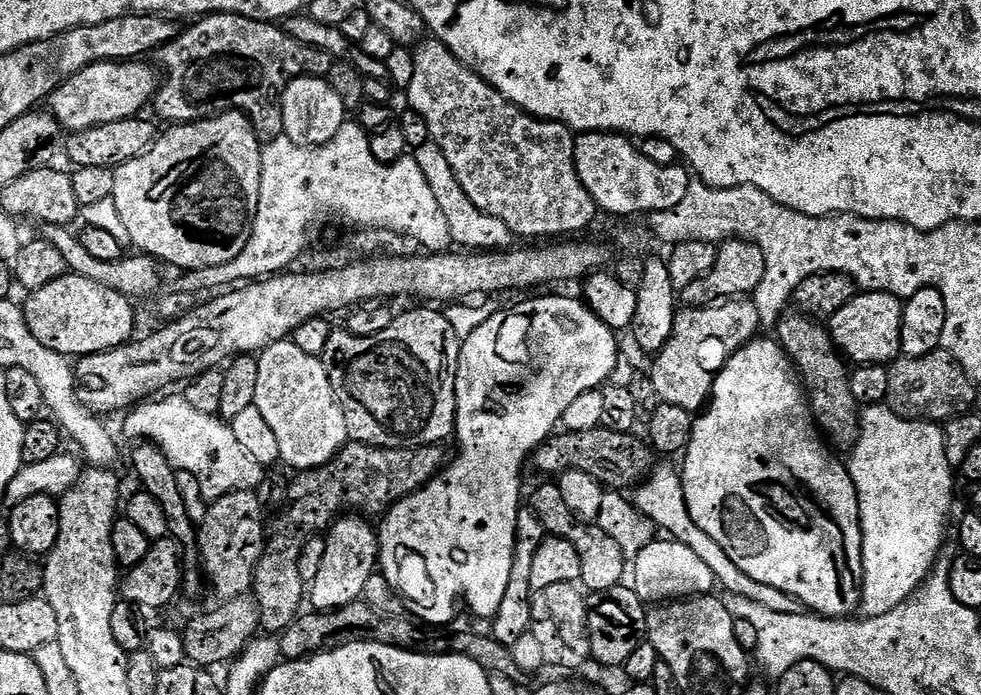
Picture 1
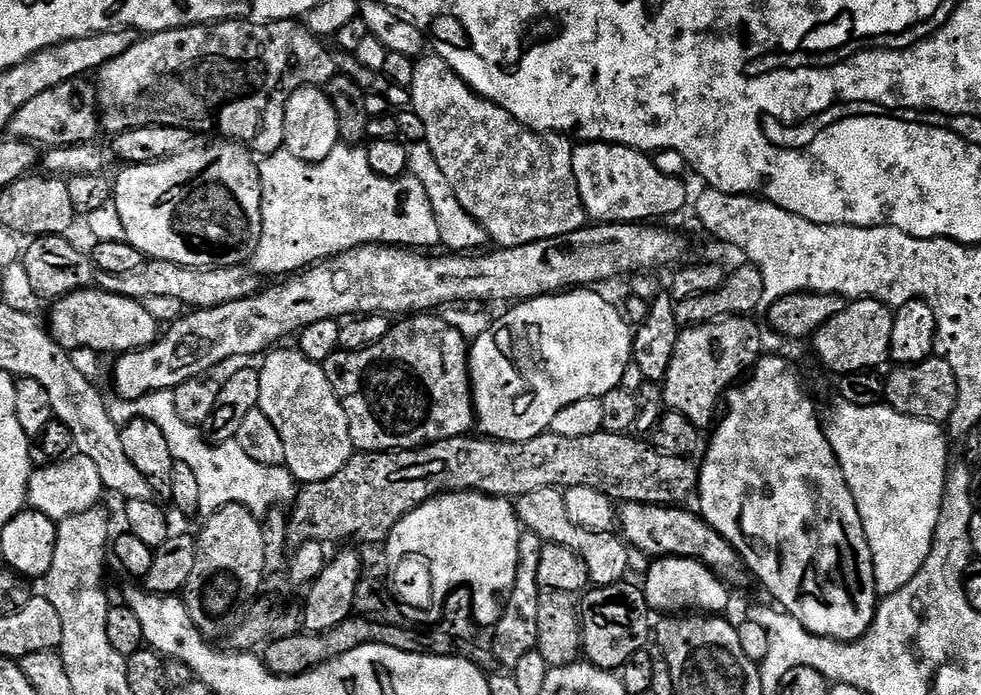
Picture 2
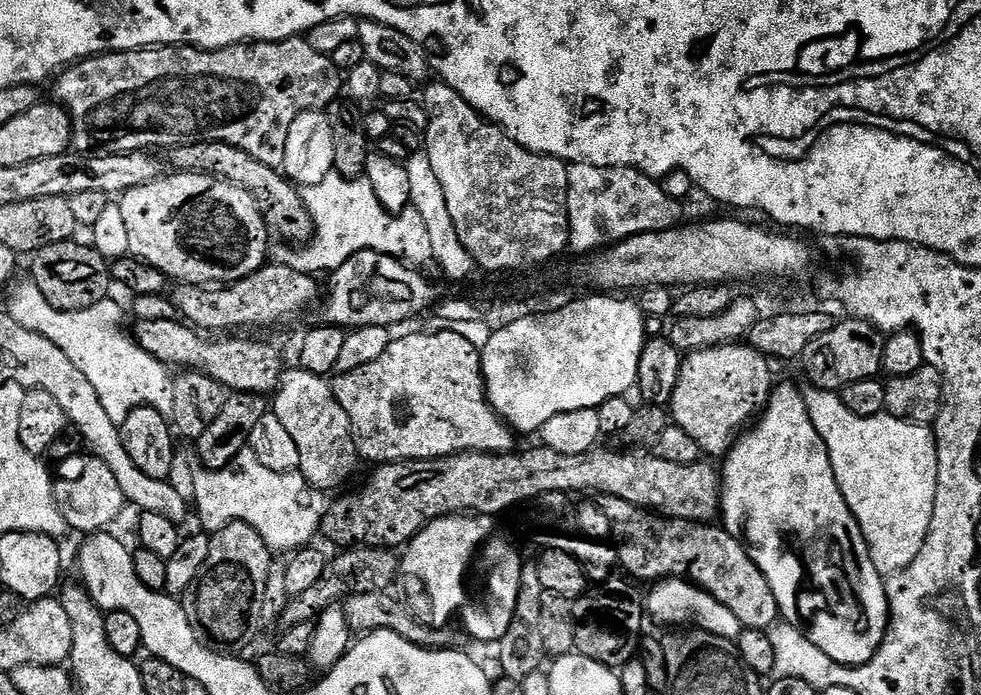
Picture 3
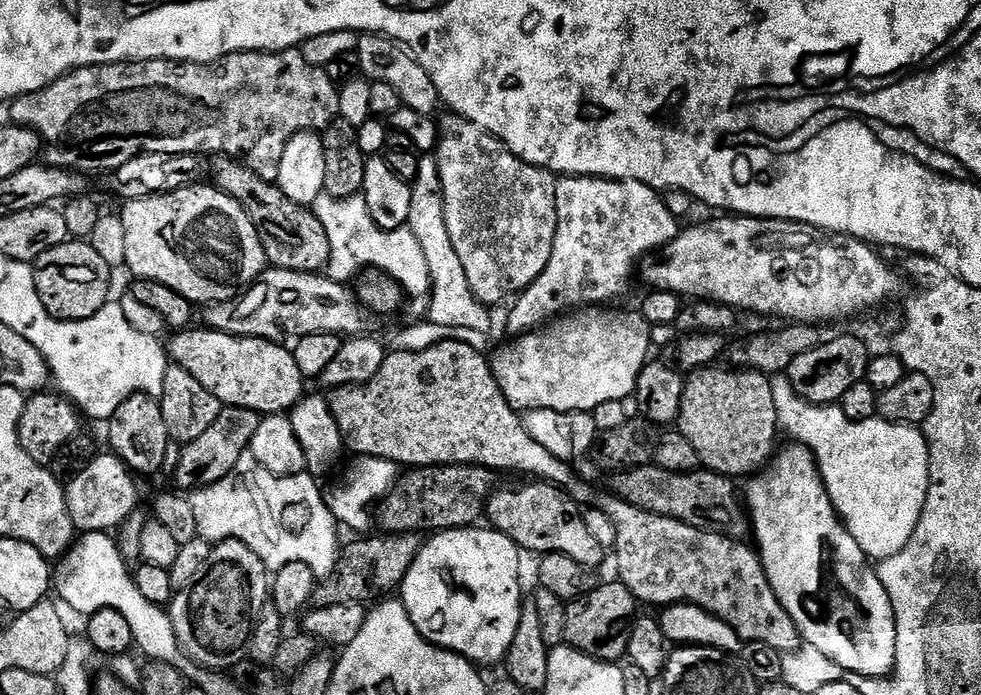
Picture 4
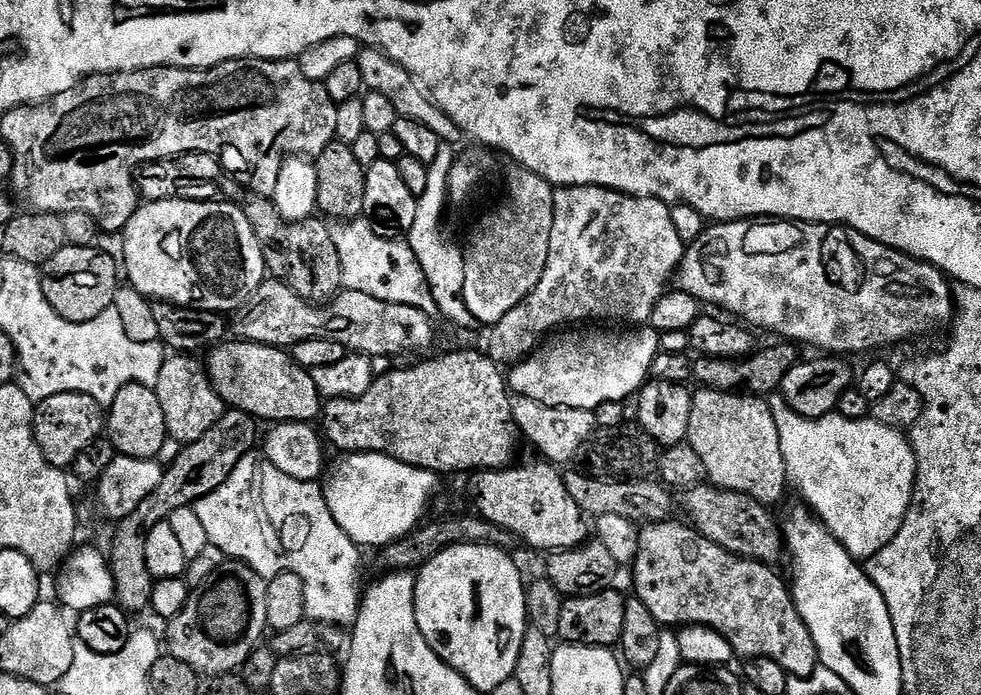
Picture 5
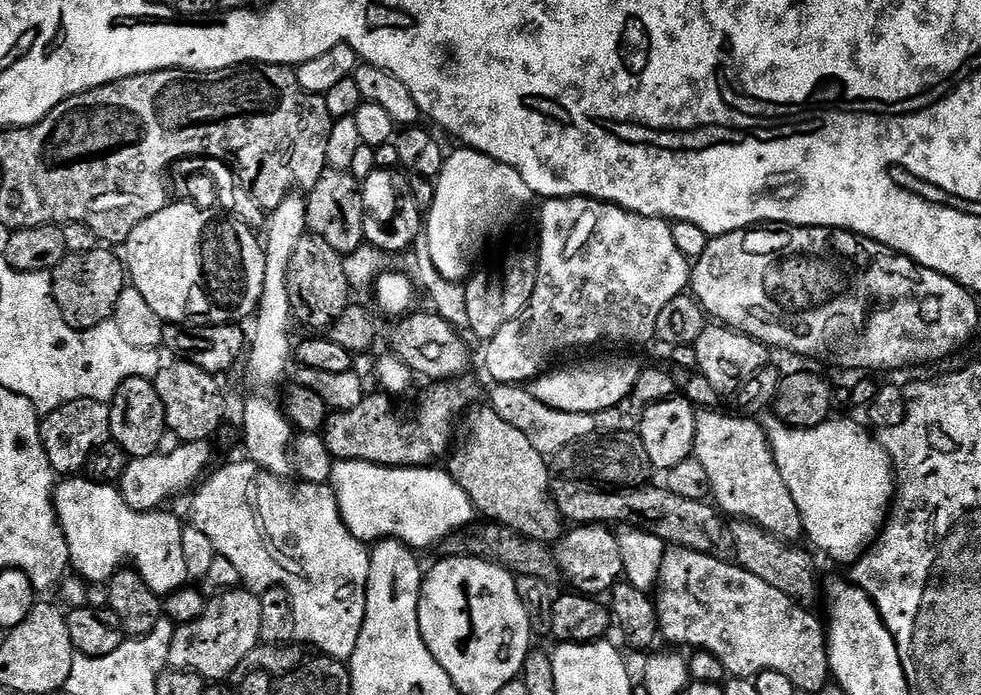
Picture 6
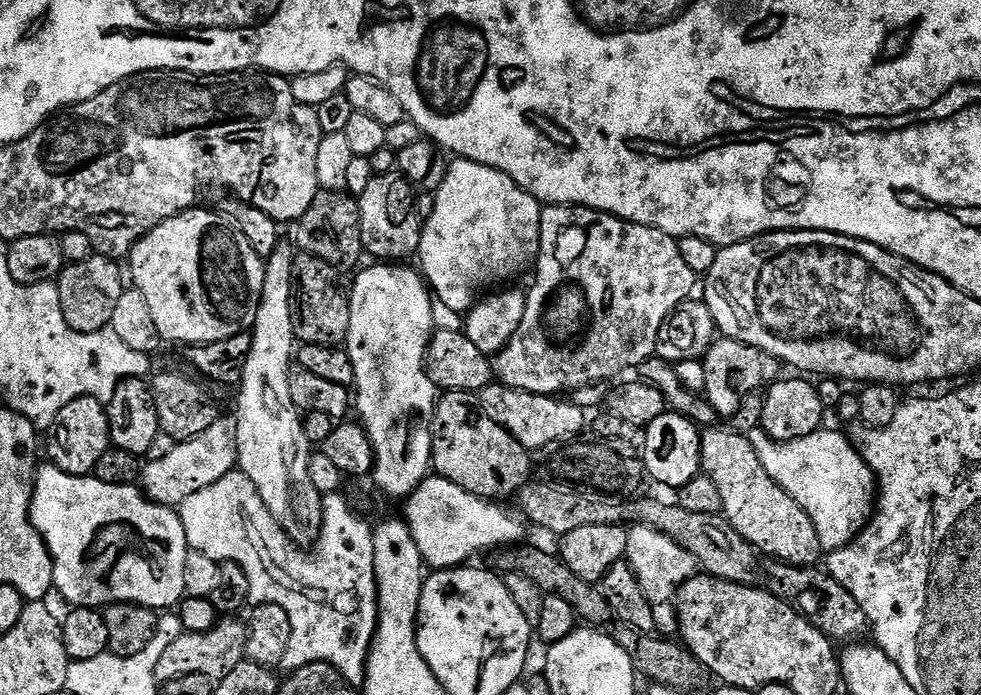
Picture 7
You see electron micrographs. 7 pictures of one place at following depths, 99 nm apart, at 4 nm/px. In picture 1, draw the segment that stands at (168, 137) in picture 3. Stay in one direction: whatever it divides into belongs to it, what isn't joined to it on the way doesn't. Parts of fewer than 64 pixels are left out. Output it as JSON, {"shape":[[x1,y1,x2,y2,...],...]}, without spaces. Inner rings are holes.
{"shape":[[214,12,189,24,192,25,185,32,183,29,158,52,162,79,154,97,154,109,156,108,162,119,172,124,206,120,220,112,243,112,257,136,265,141,274,140,284,131,280,97,284,95,289,82,300,76,327,77,334,62,330,56,316,56,317,48,290,38,290,34,285,32,283,27,266,20,251,20,248,16]]}

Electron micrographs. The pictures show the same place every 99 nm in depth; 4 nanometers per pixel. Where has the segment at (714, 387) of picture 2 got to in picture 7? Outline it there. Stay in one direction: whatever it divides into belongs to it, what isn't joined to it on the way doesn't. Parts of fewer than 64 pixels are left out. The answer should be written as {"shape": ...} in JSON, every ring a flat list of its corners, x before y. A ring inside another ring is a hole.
{"shape":[[712,426,700,437,700,463,703,475,710,477,714,486,718,486,718,494,722,494,723,517,746,542,750,542,757,553,782,564,798,564,816,566,821,563,822,549,818,530,814,530,814,522,766,474,758,454,754,450,751,439,731,427]]}

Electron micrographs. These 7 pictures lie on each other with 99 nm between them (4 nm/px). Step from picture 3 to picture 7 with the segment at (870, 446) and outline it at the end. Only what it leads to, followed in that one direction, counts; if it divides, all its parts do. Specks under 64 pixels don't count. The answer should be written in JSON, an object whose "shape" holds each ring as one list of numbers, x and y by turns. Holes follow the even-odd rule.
{"shape":[[761,427,756,428,750,434,750,439,766,474,806,510,810,522,814,522,814,530,818,530,820,547,824,550,835,550,845,548,851,540,856,539,856,535,863,530,872,518,874,505,878,499,878,485,876,475,872,472,872,467,864,461,864,454,857,445,853,444,847,435,840,432,827,432,821,430,810,434,806,438,797,440,787,440,786,442,776,442,765,434]]}

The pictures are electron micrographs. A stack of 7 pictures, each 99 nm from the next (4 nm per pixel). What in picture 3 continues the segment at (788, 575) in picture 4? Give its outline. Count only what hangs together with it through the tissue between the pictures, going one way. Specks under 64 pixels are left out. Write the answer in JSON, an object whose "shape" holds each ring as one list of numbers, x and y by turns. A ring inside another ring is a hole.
{"shape":[[777,383,768,398,768,405,759,413,754,426,749,427,733,444,728,455,723,457,722,471,720,472,720,516,722,527,729,532,735,540,744,545,746,554,766,574,766,582,770,582,770,590,774,590,774,598,780,607,780,615,787,623,796,625,800,631,805,632,810,642,822,650,834,662,855,666,870,662,874,654,882,646,884,635,888,629,888,590,885,577,874,566,870,558,870,550,846,498,842,498,842,490,838,486,838,478,834,478,834,466,830,462,830,454,826,450,826,442,818,430,814,430,814,422,810,422,808,407,804,401,803,391,792,384]]}

